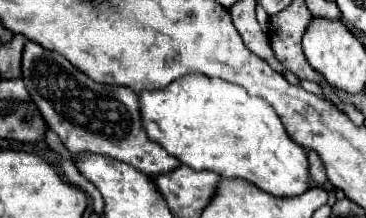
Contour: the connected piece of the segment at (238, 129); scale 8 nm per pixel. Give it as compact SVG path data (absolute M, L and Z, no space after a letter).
M185 75L173 81L163 91L139 93L139 103L143 127L149 139L161 143L169 155L177 157L181 163L197 171L205 169L227 179L243 179L273 197L285 199L303 195L313 187L309 179L309 163L305 149L289 139L281 119L265 99L249 95L243 87L235 83L225 83L223 79L209 79L203 75Z

